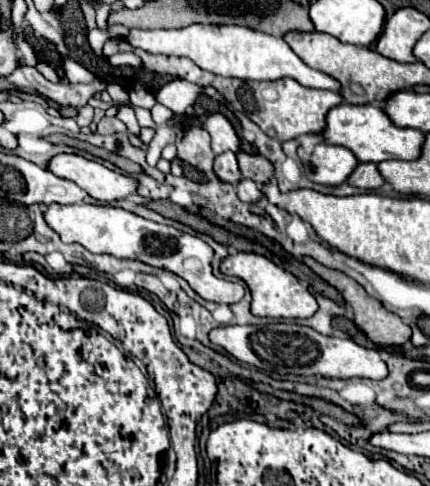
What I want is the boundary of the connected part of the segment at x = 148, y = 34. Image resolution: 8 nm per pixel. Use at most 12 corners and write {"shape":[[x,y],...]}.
{"shape":[[239,25],[131,29],[149,53],[237,79],[341,91],[285,43]]}

